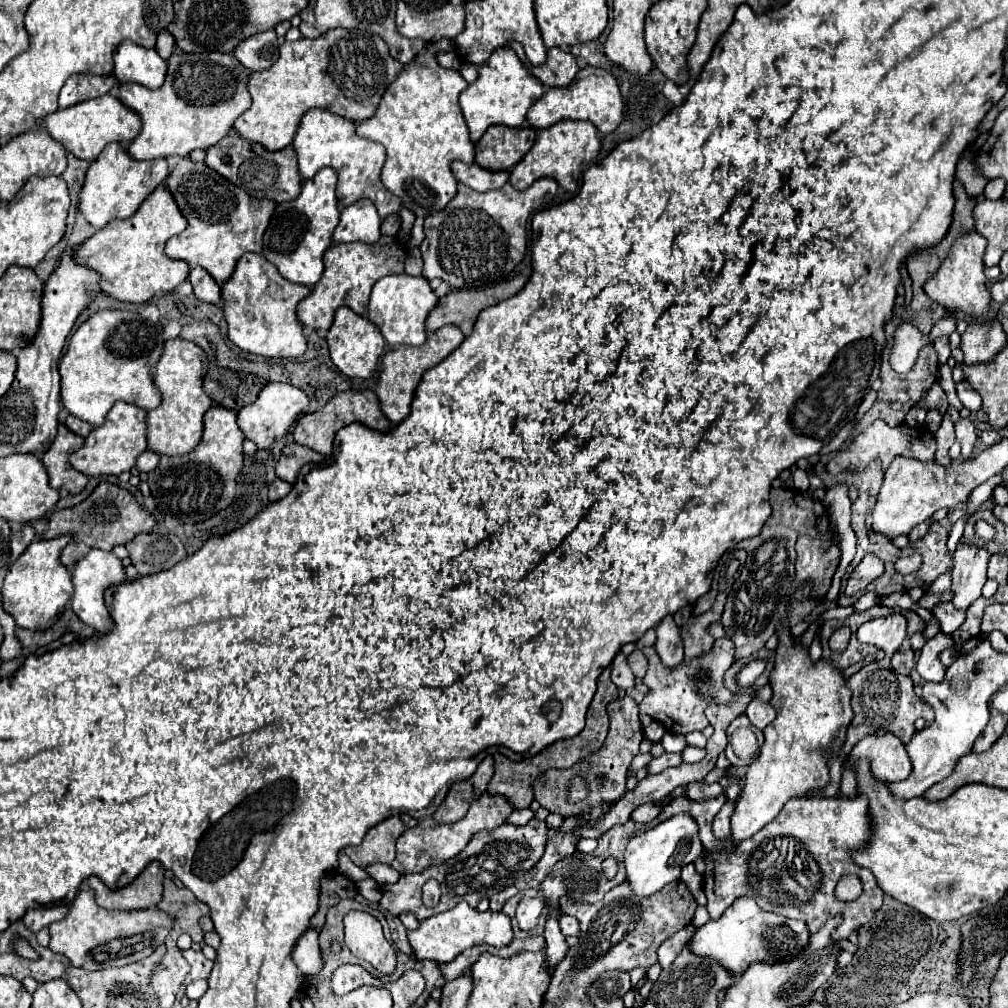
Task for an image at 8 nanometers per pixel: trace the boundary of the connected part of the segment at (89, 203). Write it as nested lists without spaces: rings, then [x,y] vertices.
[[[110,143],[104,147],[104,151],[98,155],[96,161],[90,163],[86,171],[84,185],[80,189],[78,197],[78,209],[86,217],[86,221],[102,229],[110,219],[128,219],[132,217],[140,203],[168,177],[168,163],[166,159],[154,159],[154,161],[134,161],[126,153],[126,149],[118,143]]]

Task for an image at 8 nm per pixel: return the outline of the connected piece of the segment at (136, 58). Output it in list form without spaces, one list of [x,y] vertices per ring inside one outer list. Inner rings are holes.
[[[122,41],[114,49],[114,77],[120,83],[138,83],[158,89],[166,77],[166,61],[154,51],[130,41]]]

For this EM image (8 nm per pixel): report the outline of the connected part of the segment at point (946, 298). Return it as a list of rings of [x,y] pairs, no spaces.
[[[968,231],[964,235],[960,235],[952,247],[950,253],[946,255],[944,263],[940,263],[938,271],[934,273],[934,277],[930,277],[924,283],[924,291],[926,295],[946,307],[956,307],[958,311],[962,311],[964,315],[970,315],[972,319],[986,319],[988,313],[988,303],[992,301],[988,289],[986,289],[986,277],[984,277],[984,249],[986,249],[986,239],[982,235],[978,235],[976,231]]]

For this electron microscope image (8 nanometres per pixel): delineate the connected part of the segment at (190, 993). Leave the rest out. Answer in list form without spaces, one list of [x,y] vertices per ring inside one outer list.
[[[198,979],[198,981],[192,981],[185,990],[185,995],[189,999],[193,999],[198,1001],[204,993],[206,993],[206,989],[208,989],[208,983],[204,981],[204,979]]]

